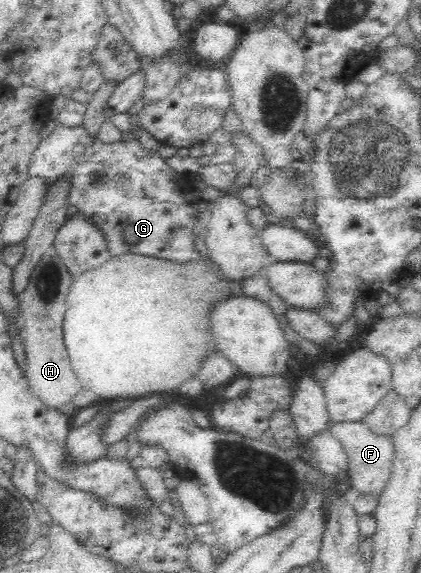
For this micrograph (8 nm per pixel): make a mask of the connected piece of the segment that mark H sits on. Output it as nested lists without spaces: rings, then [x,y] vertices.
[[[53,248],[40,257],[30,275],[28,286],[18,297],[21,301],[21,317],[25,322],[21,330],[27,356],[25,378],[33,395],[53,411],[59,411],[64,405],[72,402],[82,388],[74,375],[62,330],[64,312],[68,310],[66,296],[70,292],[72,280],[68,267]]]

